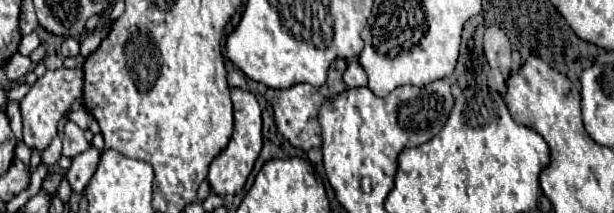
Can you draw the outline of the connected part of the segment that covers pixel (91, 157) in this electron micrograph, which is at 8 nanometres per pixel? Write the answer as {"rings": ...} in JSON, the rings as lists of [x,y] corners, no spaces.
{"rings":[[[91,145],[85,153],[81,153],[79,157],[73,159],[71,169],[67,171],[67,179],[69,179],[71,189],[75,193],[81,193],[87,187],[89,179],[93,177],[95,169],[99,165],[99,157],[101,157],[101,149],[97,149],[97,147]]]}

